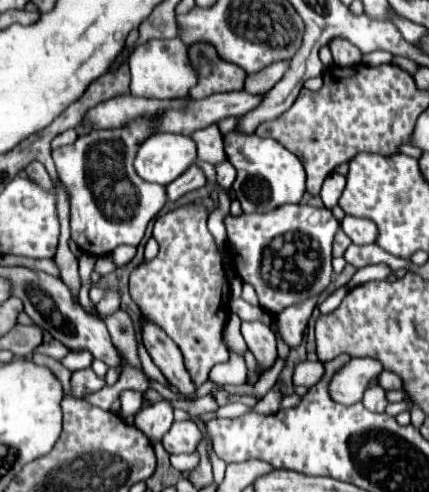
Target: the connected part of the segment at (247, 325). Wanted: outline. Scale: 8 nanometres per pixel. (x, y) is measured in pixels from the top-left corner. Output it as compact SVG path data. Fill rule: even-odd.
M242 322L241 334L248 344L248 350L254 354L262 374L270 370L276 362L276 338L274 332L262 322Z

